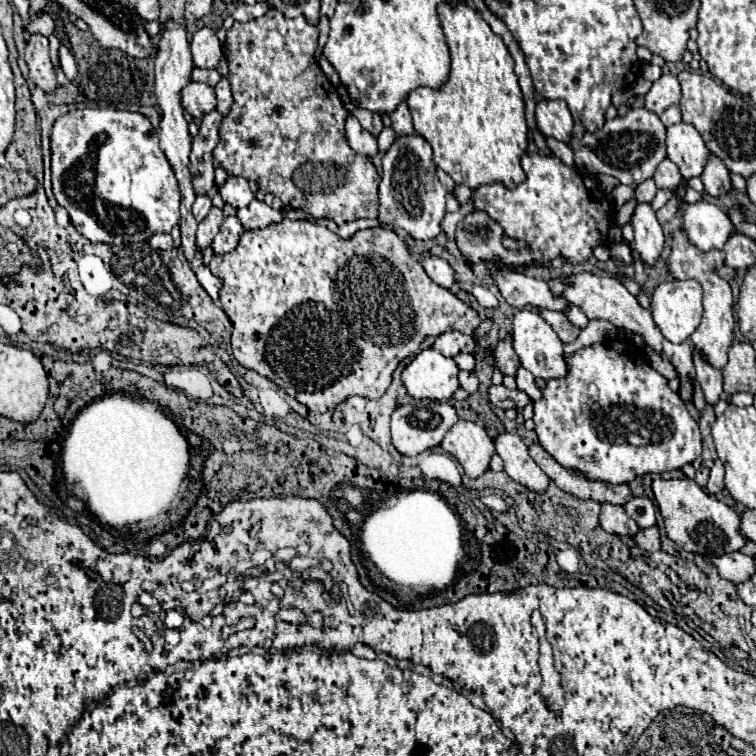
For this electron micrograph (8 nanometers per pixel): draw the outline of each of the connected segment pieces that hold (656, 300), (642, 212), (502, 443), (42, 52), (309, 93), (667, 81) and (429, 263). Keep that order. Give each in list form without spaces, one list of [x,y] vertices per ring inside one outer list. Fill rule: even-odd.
[[[673,280],[655,288],[651,314],[663,336],[671,342],[687,340],[701,322],[703,288],[697,280]]]
[[[637,204],[633,214],[633,228],[635,228],[633,250],[639,254],[643,264],[653,266],[663,252],[665,236],[649,204]]]
[[[501,434],[495,438],[495,448],[497,454],[503,458],[505,462],[505,472],[519,484],[527,486],[529,490],[541,494],[547,490],[549,486],[549,476],[545,476],[545,472],[541,472],[541,468],[537,468],[535,460],[529,456],[527,446],[523,444],[523,440],[517,434]]]
[[[33,34],[25,48],[25,62],[29,66],[29,78],[43,92],[53,92],[57,88],[57,78],[47,50],[49,50],[47,38],[41,34]]]
[[[273,10],[245,24],[235,22],[227,30],[229,84],[235,104],[223,118],[213,164],[221,166],[227,174],[255,180],[263,192],[281,198],[285,208],[301,208],[315,218],[327,218],[343,226],[357,218],[377,218],[379,174],[367,156],[353,152],[345,144],[345,116],[349,112],[315,62],[317,36],[317,26],[307,24],[303,16],[285,18]]]
[[[663,74],[659,80],[653,82],[651,90],[645,96],[645,108],[661,114],[665,108],[679,104],[681,100],[681,86],[673,74]]]
[[[431,256],[431,258],[423,260],[421,264],[423,264],[427,276],[429,276],[433,282],[437,282],[439,286],[451,288],[451,286],[455,284],[455,272],[453,272],[453,268],[449,266],[447,260],[437,258],[437,256]]]

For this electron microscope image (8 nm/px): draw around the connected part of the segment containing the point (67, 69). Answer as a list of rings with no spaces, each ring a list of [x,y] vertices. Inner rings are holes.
[[[61,46],[61,48],[59,48],[59,58],[61,58],[61,68],[63,68],[67,80],[71,82],[71,80],[77,76],[77,64],[75,64],[75,60],[73,60],[73,56],[71,56],[71,52],[69,52],[69,48]]]

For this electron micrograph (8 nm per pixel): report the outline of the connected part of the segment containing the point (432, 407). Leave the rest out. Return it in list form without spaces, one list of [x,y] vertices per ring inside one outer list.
[[[421,400],[417,404],[405,404],[397,406],[397,410],[391,414],[391,442],[403,456],[417,456],[429,448],[435,448],[441,444],[447,430],[459,420],[455,408],[447,402],[435,402],[435,400]]]

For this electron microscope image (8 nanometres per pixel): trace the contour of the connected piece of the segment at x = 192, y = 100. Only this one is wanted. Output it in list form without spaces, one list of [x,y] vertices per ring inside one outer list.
[[[189,82],[181,90],[181,104],[193,118],[203,118],[211,110],[215,110],[215,92],[207,84]]]

